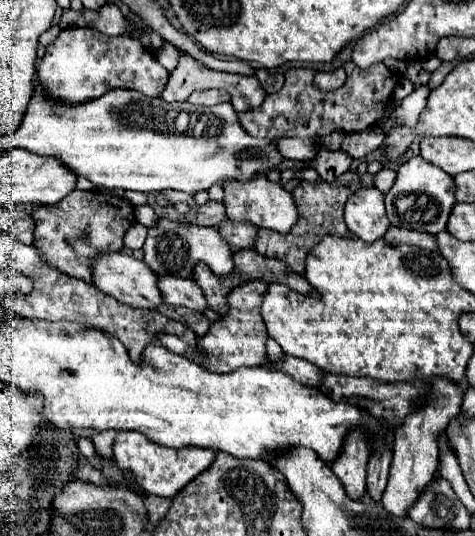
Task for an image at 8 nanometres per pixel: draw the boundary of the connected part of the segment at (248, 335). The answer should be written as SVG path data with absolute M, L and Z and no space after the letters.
M249 281L229 293L229 315L223 315L211 325L211 331L199 339L199 349L219 361L219 373L231 373L239 367L259 367L267 363L267 329L261 319L261 303L267 293L267 283Z

